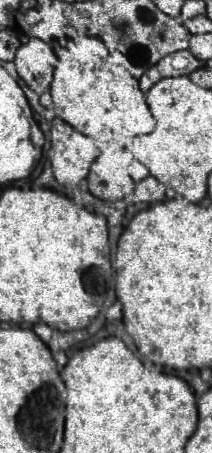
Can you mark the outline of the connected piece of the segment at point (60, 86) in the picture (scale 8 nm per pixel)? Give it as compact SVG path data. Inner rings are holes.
M68 58L59 60L49 94L53 98L53 110L59 118L99 142L133 138L139 134L149 134L155 128L155 120L147 108L145 92L139 88L139 80L133 78L123 66L109 64L107 60L97 60L91 64L81 64Z

